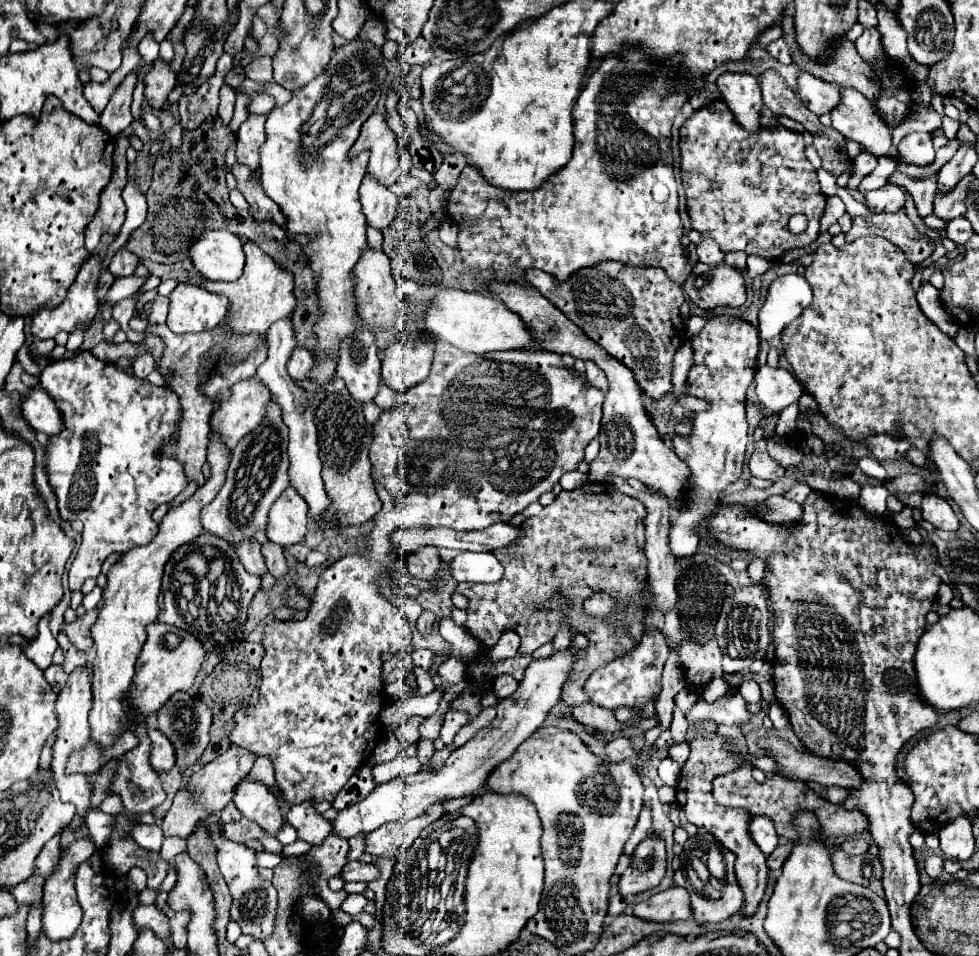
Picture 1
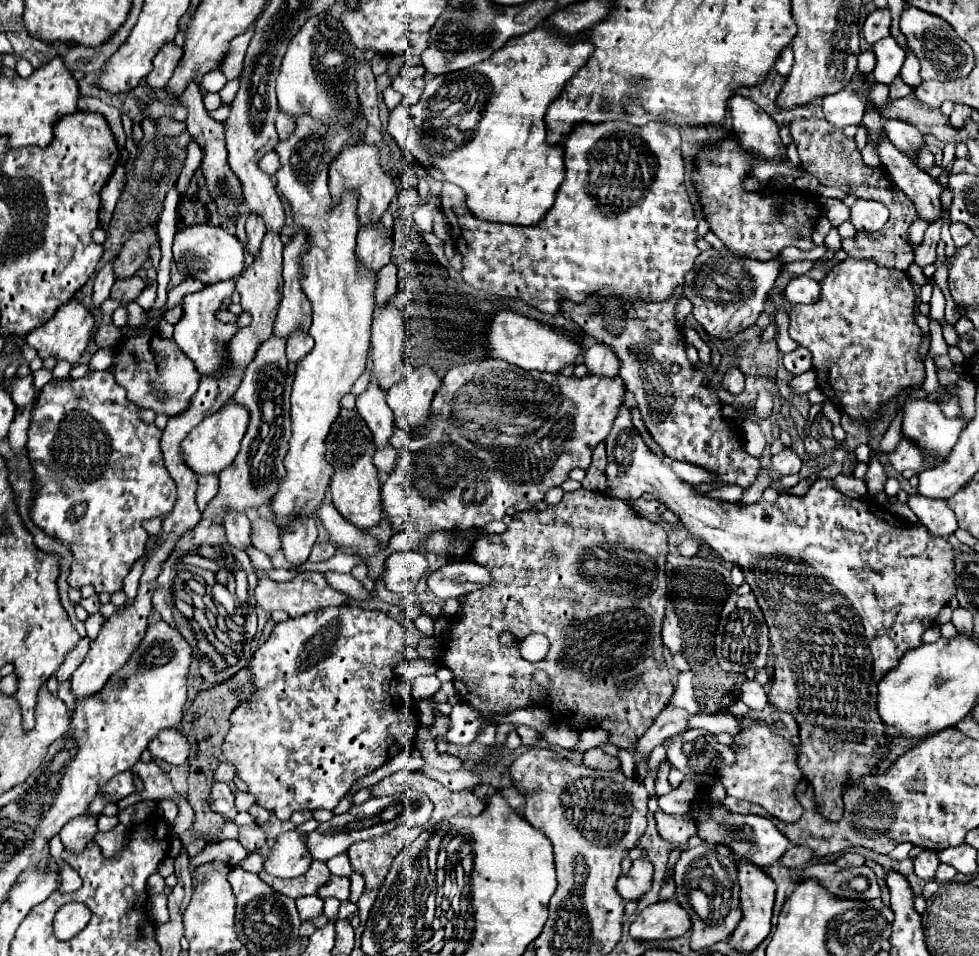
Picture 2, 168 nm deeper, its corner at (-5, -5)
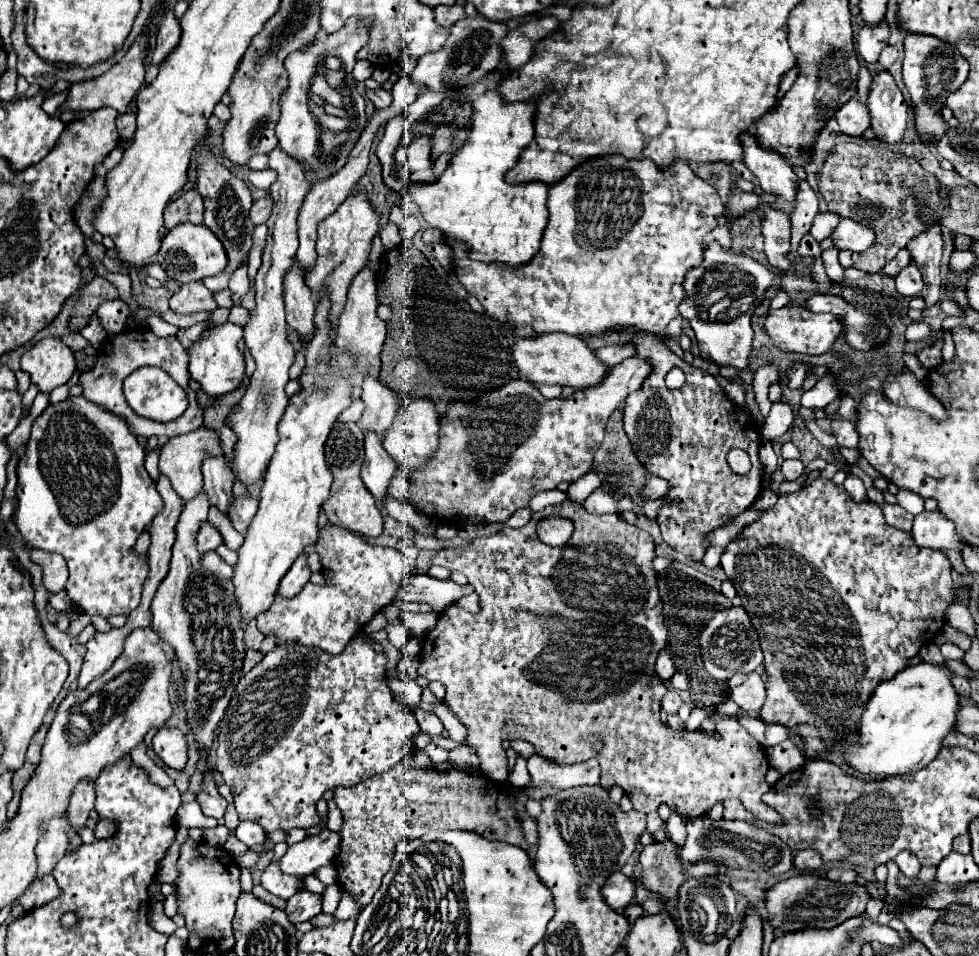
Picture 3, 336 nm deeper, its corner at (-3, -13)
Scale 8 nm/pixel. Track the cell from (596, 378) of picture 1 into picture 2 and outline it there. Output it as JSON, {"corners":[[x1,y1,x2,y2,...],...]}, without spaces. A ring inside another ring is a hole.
{"corners":[[592,344,586,354,584,354,584,364,588,366,588,372,594,376,604,376,604,378,616,378,618,376,618,364,616,356,612,350,600,344]]}

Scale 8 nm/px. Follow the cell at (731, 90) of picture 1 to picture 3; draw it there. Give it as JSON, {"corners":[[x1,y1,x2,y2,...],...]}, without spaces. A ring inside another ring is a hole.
{"corners":[[746,132,740,136,740,140,746,166,760,180,762,190,776,196,776,202,772,202,770,206,790,216,798,192,798,176,794,174,792,166,776,152,766,152,764,148,758,148,758,142,752,134]]}

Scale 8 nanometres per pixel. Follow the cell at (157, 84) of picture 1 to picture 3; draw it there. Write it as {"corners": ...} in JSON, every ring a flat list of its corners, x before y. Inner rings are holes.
{"corners":[[166,10,162,14,162,20,160,20,160,26,158,26,158,34,156,34,156,46,150,54,152,58,152,64,160,64,164,60,166,54,170,54,176,44,180,42,180,22,176,20,174,16,174,10]]}

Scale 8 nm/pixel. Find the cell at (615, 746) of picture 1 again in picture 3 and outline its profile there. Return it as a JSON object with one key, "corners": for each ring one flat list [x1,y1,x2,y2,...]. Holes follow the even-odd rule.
{"corners":[[542,756,528,758,528,772,530,772,530,788,554,788,566,790,574,786,598,784,600,780,600,764,596,758,586,760,586,764,568,764,558,766]]}

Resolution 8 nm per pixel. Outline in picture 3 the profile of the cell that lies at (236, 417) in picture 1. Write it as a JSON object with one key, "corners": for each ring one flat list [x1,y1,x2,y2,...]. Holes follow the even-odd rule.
{"corners":[[198,428,198,430,190,432,190,434,182,434,178,438,168,440,162,446,162,450,160,450,158,468,160,468,160,474,170,478,172,488,176,490,176,494,184,502,188,502,188,500,192,500,202,490,202,472,200,472,202,460,206,456,220,456,220,454,222,454,222,450,220,450,218,434,214,430,208,430,208,428]]}

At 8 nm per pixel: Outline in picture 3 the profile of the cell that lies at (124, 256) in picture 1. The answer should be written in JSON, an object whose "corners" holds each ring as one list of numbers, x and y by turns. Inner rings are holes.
{"corners":[[122,300,100,304,96,312,96,318,102,324,102,328,108,332,108,336,116,336,126,330,126,316,128,316,128,306]]}

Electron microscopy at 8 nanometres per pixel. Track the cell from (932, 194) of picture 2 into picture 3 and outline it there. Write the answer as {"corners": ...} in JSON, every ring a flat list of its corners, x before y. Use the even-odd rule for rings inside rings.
{"corners":[[930,224,926,232,918,234,914,240,910,240,906,250,912,256,912,264,918,266,918,270,922,272,922,276,926,280,922,298,930,296,930,304,938,302,940,258,942,258,942,230,938,226,934,226,934,224]]}

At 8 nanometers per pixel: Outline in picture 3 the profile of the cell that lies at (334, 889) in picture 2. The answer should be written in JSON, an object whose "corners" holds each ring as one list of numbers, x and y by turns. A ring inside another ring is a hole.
{"corners":[[308,890,304,892,298,892,294,894,288,902,286,902,286,916,292,924,298,924,298,922,306,922,310,918,314,918,316,914,320,914,322,910,322,902,320,902,320,896,318,894,312,894]]}

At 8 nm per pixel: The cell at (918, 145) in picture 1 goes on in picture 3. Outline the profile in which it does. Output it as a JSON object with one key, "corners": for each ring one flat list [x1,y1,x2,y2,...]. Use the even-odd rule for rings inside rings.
{"corners":[[890,72,872,76,866,106,872,114,872,128,884,144,898,144,906,130,906,102]]}

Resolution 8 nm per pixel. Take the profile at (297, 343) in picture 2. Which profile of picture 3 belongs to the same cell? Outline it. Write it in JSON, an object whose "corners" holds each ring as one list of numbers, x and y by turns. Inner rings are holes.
{"corners":[[296,258,286,274,288,274,284,280,286,322,298,332,298,336,310,338,314,332,314,298,304,284,304,278,300,274,300,264]]}

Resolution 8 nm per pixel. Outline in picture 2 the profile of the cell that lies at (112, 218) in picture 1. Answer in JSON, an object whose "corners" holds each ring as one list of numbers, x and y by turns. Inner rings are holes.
{"corners":[[110,260,110,262,104,264,104,268,98,272,98,276,94,280,94,296,92,296,92,300,94,300,96,306,100,306,110,296,110,288,112,288,114,280,116,280,114,278,114,260]]}

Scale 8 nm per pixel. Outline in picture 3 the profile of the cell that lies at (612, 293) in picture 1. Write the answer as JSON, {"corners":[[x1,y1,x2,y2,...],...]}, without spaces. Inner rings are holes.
{"corners":[[636,332,634,346,638,348,638,356,646,356,654,364,654,372,638,392,626,398,624,430,646,472,668,480,668,492,662,498,664,506,658,510,658,526,664,542,694,560,702,560,706,534,750,508,762,492,764,468,758,456,758,424,742,406,728,402,714,376,676,358,654,334],[676,366,684,368,686,382,682,388,672,390,664,384,664,378],[732,448,742,448,750,456,750,472,734,474,728,468,726,454],[676,498,680,502,670,504]]}

